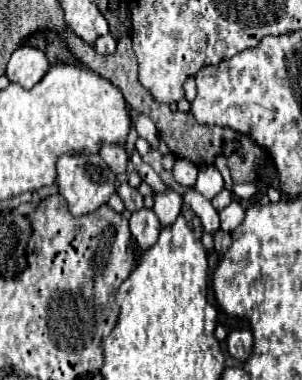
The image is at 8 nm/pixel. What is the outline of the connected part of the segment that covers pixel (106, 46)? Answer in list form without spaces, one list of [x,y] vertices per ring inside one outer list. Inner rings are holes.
[[[101,35],[101,37],[97,37],[97,41],[95,41],[95,49],[97,49],[97,53],[101,53],[101,55],[111,55],[111,53],[115,53],[115,47],[117,47],[117,43],[115,43],[115,39],[113,39],[111,35]]]

